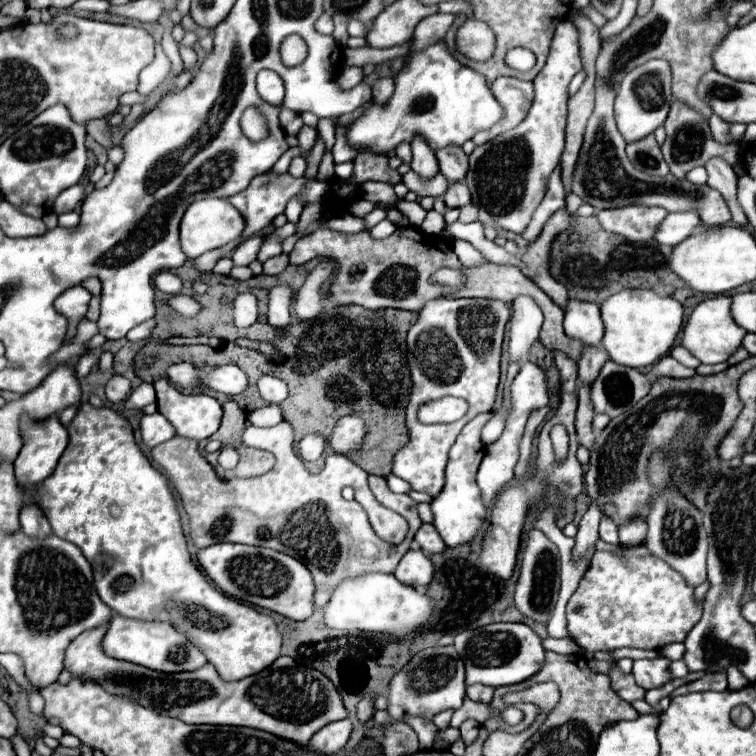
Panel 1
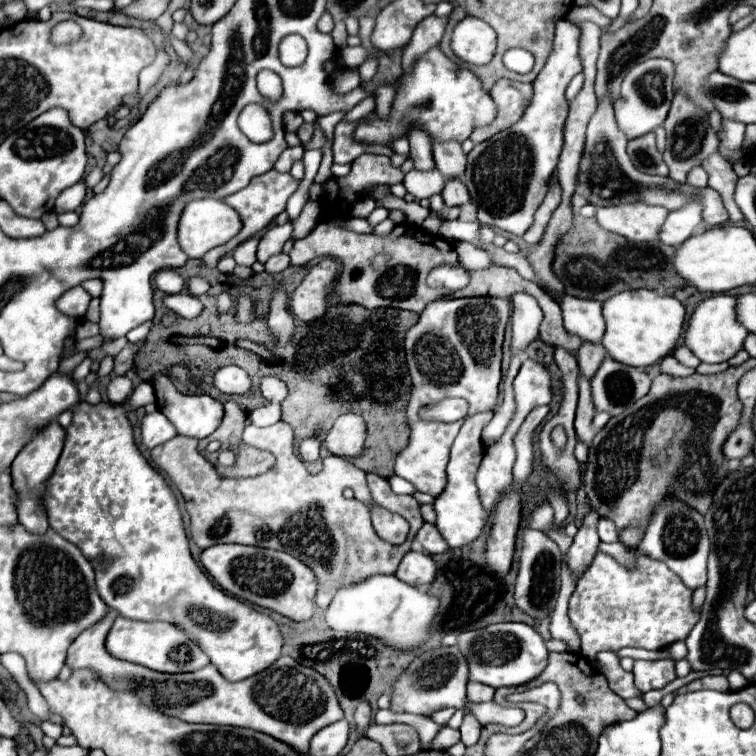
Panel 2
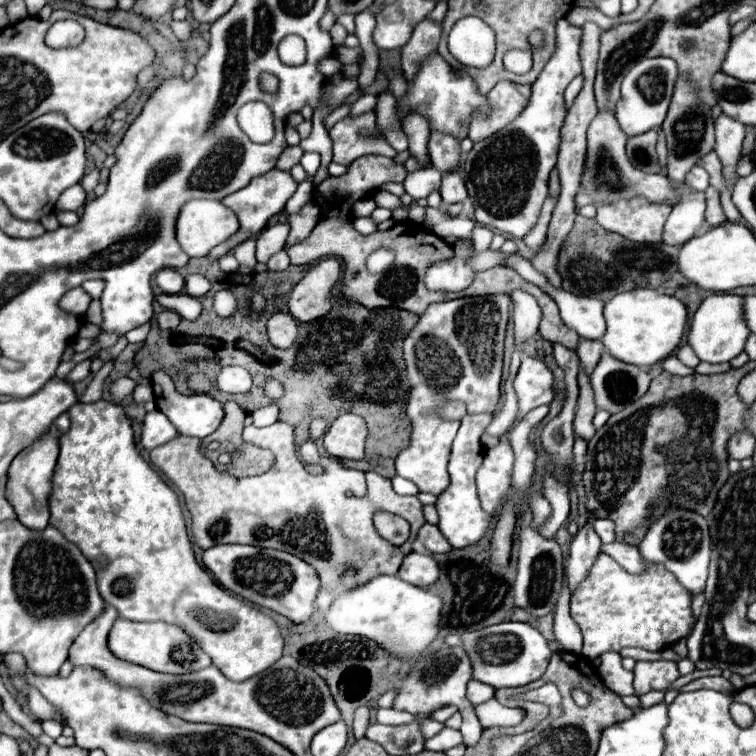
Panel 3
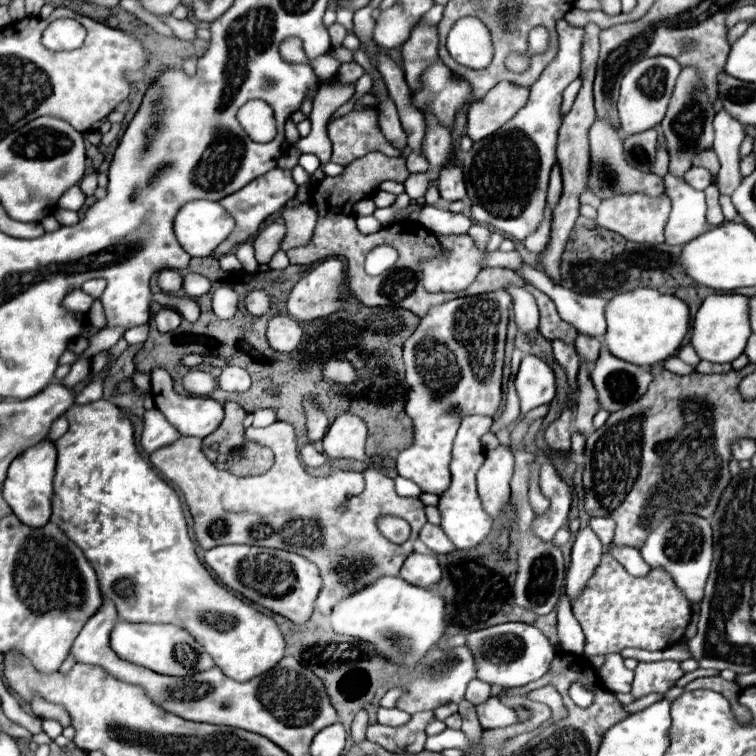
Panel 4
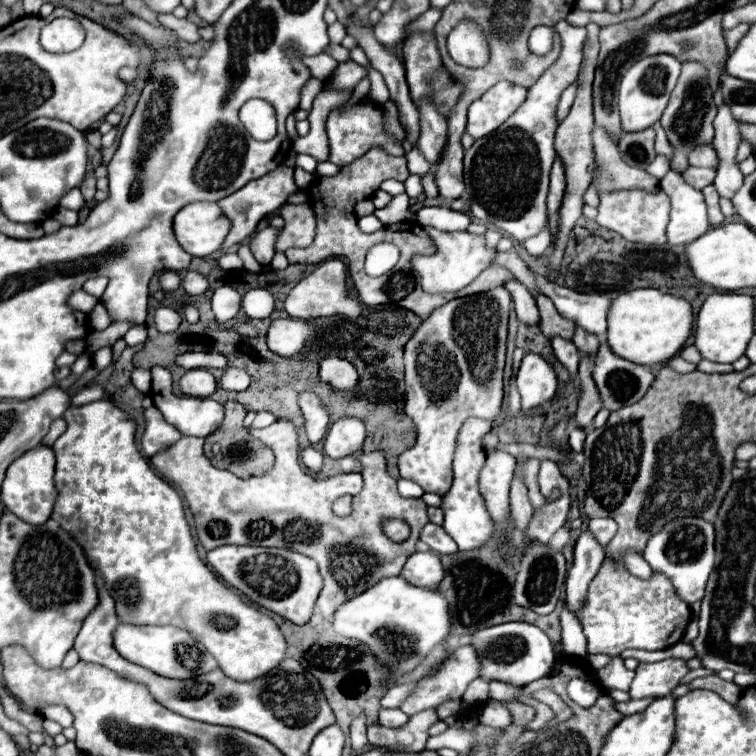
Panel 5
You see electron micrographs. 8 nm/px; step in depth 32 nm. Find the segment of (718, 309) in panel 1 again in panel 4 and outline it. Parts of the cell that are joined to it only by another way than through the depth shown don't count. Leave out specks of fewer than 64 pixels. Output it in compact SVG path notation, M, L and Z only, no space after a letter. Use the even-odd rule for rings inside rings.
M710 294L694 316L690 344L694 346L694 350L702 360L732 362L744 352L750 334L752 330L748 322L748 298L738 294Z

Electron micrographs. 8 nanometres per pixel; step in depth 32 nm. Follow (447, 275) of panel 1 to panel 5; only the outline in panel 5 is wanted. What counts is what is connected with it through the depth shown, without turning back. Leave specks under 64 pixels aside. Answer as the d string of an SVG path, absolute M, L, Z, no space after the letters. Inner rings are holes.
M424 228L431 239L436 242L436 252L432 256L416 256L414 268L422 276L422 288L424 292L436 294L436 292L458 292L466 288L490 262L496 250L490 250L486 242L480 236L474 236L470 232L440 232L434 228Z

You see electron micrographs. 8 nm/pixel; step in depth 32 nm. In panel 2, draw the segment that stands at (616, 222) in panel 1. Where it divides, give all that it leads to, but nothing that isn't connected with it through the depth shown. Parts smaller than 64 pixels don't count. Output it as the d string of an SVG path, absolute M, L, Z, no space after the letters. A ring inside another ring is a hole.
M642 202L598 208L598 214L596 214L604 230L620 234L632 242L658 240L658 232L666 216L668 216L666 208L648 206Z

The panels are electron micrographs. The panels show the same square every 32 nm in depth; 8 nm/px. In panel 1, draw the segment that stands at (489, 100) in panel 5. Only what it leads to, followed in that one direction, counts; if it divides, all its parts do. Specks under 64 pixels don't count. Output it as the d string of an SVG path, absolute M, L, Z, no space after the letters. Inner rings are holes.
M514 76L496 78L496 82L492 84L492 92L498 98L498 102L504 106L506 118L502 118L492 130L478 132L472 138L476 146L486 144L488 140L494 140L498 134L504 134L504 132L516 128L516 124L520 124L524 120L524 116L528 114L528 108L534 100L532 82L520 80L520 78L514 78Z

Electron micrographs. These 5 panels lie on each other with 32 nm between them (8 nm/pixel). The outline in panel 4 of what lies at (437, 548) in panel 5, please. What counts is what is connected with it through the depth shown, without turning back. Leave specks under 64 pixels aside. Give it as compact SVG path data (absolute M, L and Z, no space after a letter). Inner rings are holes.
M426 524L422 530L420 530L420 536L418 536L434 554L448 554L454 550L454 544L444 536L442 528L440 526L434 526L434 524Z

